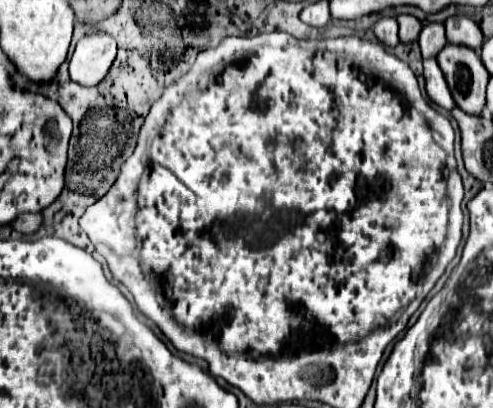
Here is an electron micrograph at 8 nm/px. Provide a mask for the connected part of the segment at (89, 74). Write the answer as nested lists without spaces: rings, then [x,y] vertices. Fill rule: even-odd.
[[[92,29],[80,39],[70,59],[72,81],[86,87],[98,85],[106,77],[114,57],[116,57],[116,41],[112,39],[112,35]]]

